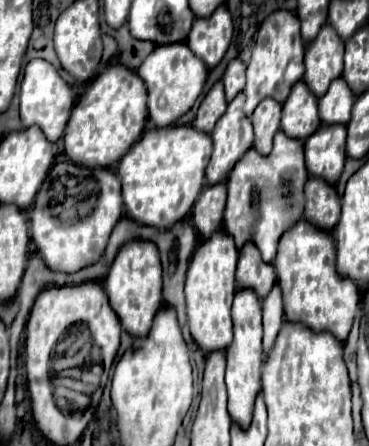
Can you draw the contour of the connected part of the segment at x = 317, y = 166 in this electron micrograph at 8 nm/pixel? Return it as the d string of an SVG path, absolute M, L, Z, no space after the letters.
M322 124L312 136L304 140L304 150L306 168L310 174L334 184L340 178L346 160L346 126Z

